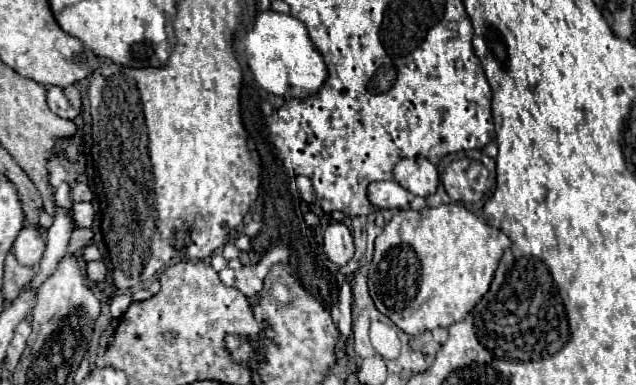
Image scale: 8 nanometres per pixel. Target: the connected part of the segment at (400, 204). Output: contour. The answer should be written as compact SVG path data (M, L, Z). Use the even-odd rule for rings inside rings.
M395 180L389 182L371 182L367 186L367 198L371 200L373 206L377 208L393 208L393 210L403 210L407 208L407 190L401 188Z

